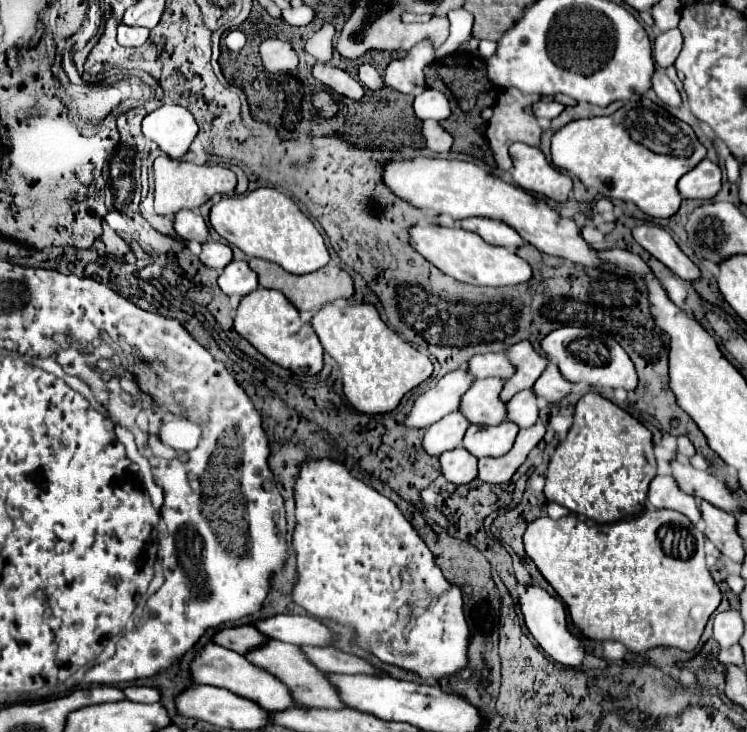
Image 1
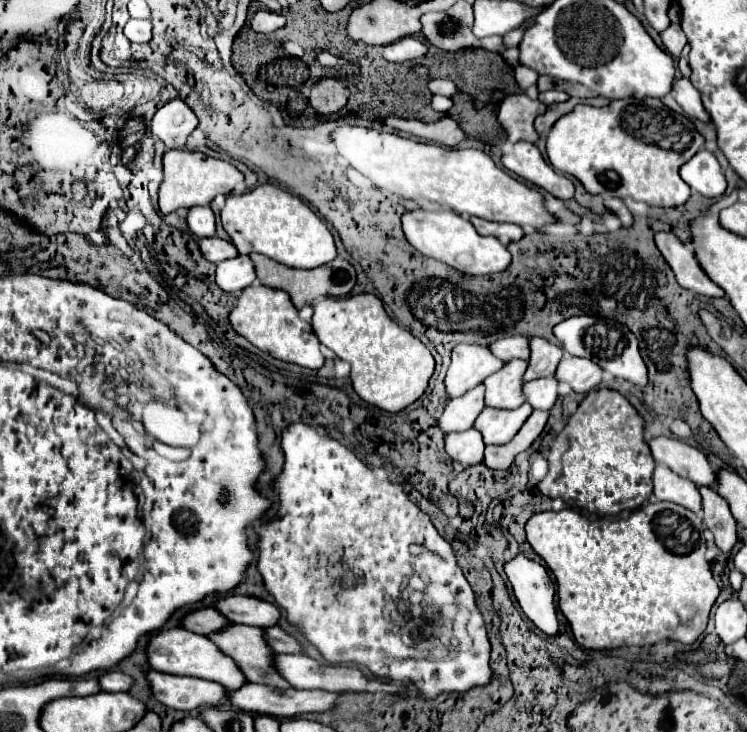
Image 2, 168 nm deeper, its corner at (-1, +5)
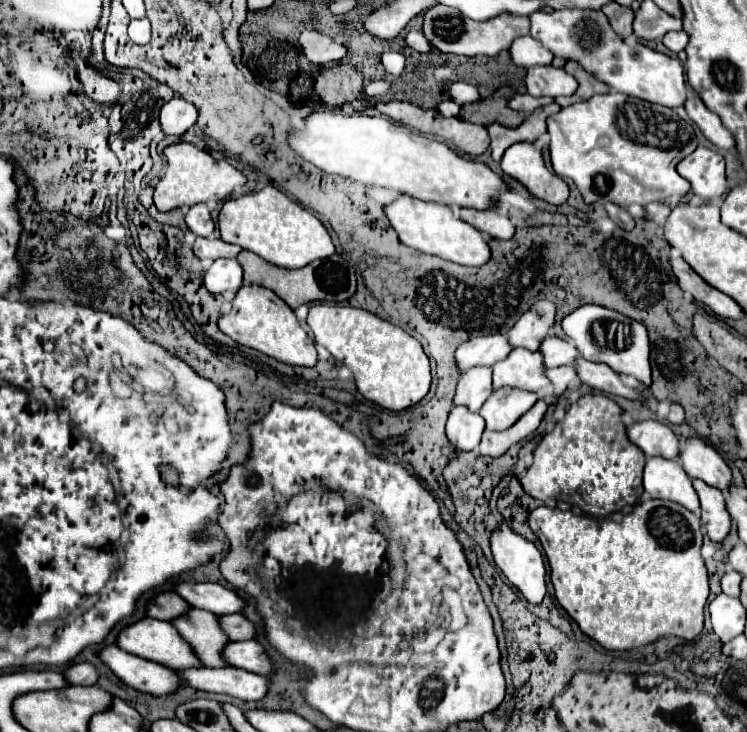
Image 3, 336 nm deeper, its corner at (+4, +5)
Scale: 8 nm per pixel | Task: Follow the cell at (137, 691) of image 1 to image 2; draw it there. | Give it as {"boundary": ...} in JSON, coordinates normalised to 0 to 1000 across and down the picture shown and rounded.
{"boundary":[[[143,915],[138,923],[133,923],[133,937],[138,945],[170,945],[175,934],[178,934],[175,923],[159,915]]]}

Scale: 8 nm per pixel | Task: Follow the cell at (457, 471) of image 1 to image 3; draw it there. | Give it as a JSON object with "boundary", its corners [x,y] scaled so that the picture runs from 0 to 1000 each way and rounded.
{"boundary":[[[605,557],[597,579],[597,596],[610,617],[629,617],[640,612],[648,577],[640,566],[629,566],[621,557]]]}

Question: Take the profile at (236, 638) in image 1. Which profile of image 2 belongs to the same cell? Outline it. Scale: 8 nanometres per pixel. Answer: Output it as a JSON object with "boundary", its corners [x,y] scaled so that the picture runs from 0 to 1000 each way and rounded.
{"boundary":[[[266,831],[242,844],[242,855],[261,866],[280,866],[304,855],[304,844],[293,839],[288,831]]]}

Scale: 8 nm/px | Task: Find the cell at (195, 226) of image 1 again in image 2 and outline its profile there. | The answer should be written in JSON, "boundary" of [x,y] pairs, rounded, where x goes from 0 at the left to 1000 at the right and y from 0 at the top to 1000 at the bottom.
{"boundary":[[[258,281],[258,284],[253,284],[250,306],[253,306],[253,314],[266,325],[288,322],[288,292],[285,292],[285,287],[280,281]]]}

